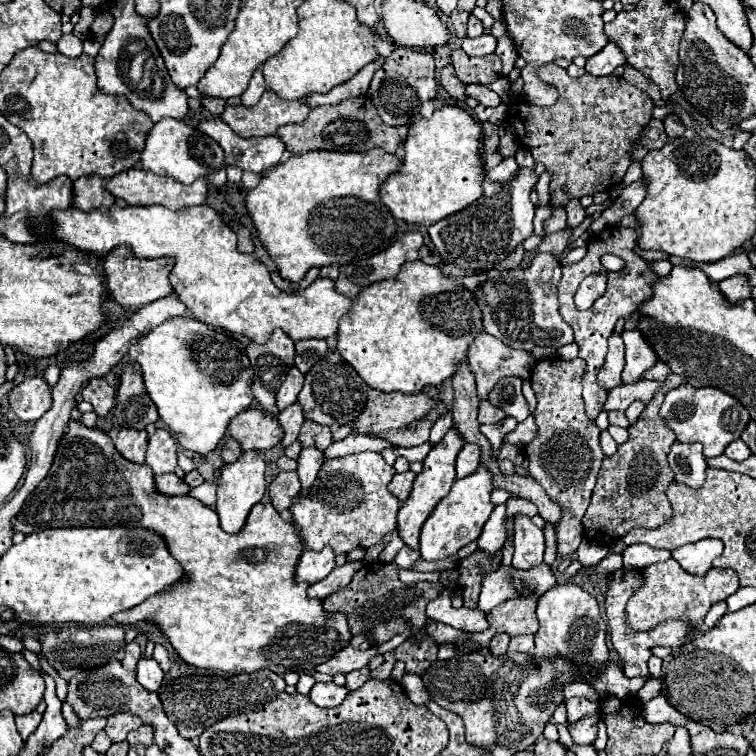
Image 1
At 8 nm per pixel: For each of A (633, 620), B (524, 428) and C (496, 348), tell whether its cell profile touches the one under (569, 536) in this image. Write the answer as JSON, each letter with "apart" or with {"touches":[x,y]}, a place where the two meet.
{"A":"apart","B":{"touches":[535,433]},"C":{"touches":[531,369]}}

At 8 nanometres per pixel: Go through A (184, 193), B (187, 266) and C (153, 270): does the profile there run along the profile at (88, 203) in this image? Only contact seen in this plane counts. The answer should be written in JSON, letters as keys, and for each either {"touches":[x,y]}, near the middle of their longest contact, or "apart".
{"A":{"touches":[108,190]},"B":{"touches":[93,209]},"C":"apart"}

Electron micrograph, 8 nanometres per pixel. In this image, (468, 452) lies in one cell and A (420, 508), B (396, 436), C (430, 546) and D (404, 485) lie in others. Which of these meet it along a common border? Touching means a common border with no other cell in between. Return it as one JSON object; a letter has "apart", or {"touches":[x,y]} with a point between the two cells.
{"A":{"touches":[455,460]},"B":"apart","C":{"touches":[468,474]},"D":"apart"}

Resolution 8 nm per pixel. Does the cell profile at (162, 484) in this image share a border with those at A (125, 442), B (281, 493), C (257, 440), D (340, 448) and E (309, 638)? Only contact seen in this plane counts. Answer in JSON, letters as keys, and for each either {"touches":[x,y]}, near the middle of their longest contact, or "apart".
{"A":"apart","B":"apart","C":"apart","D":"apart","E":{"touches":[166,494]}}

